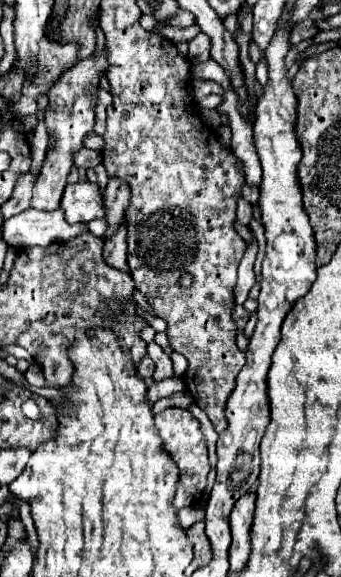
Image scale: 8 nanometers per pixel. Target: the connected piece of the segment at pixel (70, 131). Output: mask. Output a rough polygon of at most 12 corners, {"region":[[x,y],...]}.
{"region":[[106,50],[60,74],[48,92],[56,138],[30,206],[56,210],[72,154],[94,126]]}

